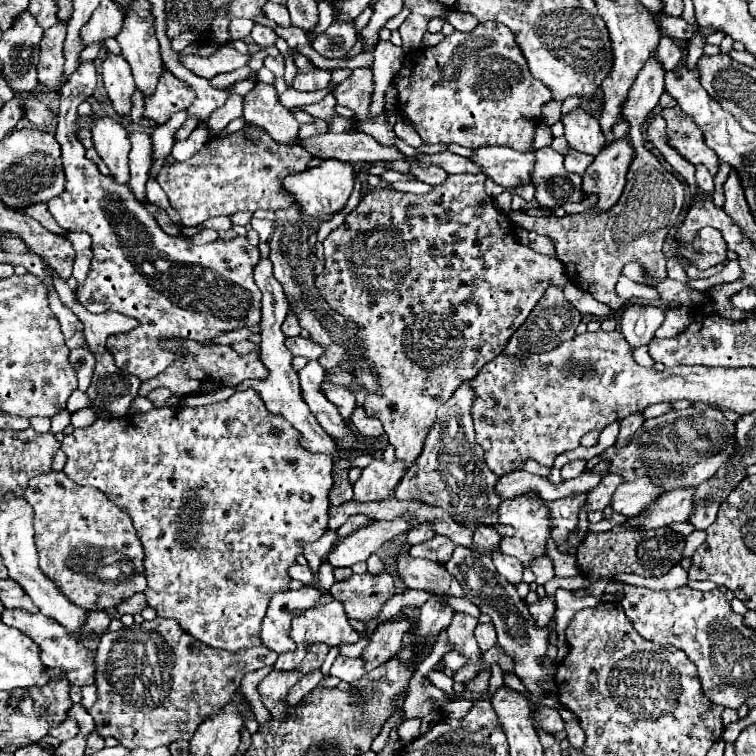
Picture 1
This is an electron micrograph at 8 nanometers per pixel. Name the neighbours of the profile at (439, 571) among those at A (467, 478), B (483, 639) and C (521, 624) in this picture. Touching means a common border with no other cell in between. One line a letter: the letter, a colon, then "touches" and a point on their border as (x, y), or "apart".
A: apart
B: apart
C: touches (455, 579)

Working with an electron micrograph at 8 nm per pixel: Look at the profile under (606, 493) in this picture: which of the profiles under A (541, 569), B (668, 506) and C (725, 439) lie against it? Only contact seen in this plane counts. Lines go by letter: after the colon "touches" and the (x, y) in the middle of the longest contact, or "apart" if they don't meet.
A: apart
B: apart
C: touches (618, 475)

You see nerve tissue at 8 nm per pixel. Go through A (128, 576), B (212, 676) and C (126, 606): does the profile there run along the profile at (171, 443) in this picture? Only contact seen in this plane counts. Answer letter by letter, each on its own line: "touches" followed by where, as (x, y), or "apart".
A: touches (121, 509)
B: touches (202, 641)
C: touches (145, 599)

